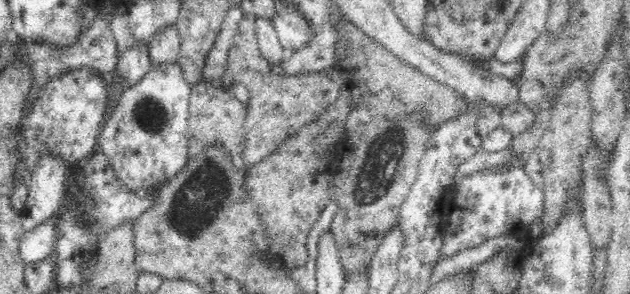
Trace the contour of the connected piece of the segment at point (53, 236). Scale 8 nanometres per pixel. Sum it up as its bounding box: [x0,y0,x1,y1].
[20,214,57,263]

